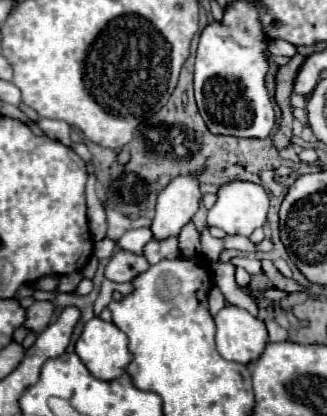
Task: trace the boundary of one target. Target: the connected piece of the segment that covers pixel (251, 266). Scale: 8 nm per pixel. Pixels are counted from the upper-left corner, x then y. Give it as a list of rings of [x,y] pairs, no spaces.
[[[233,257],[230,261],[236,267],[244,268],[250,275],[258,275],[263,273],[261,262],[256,259],[248,259],[242,257]]]

